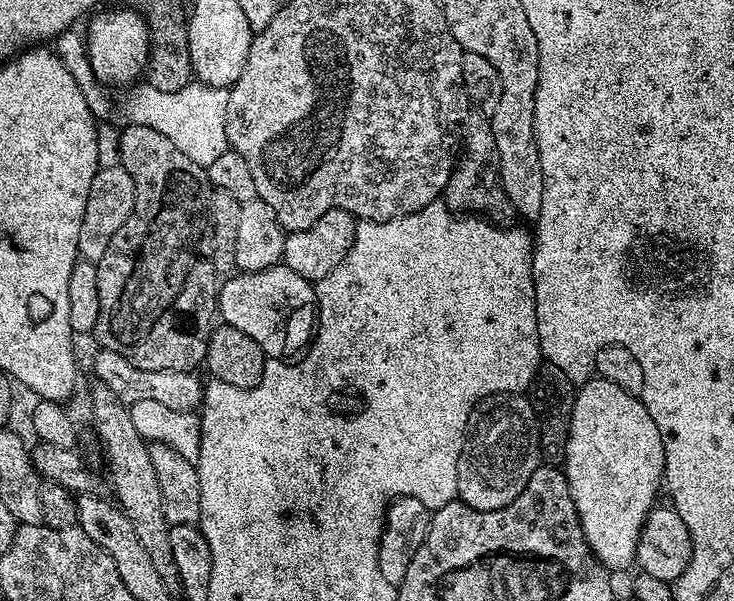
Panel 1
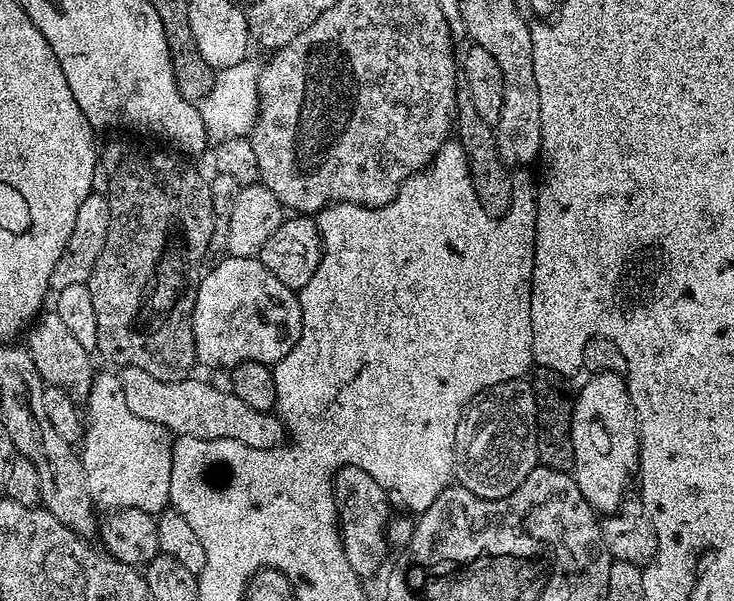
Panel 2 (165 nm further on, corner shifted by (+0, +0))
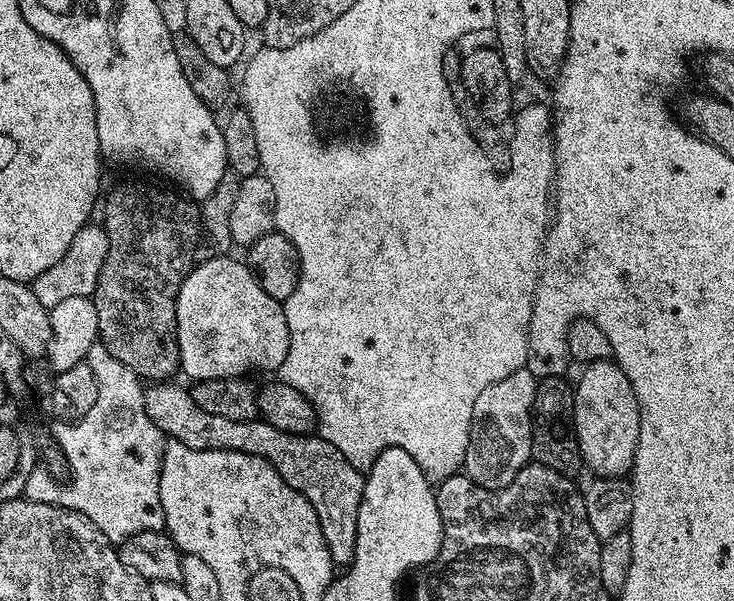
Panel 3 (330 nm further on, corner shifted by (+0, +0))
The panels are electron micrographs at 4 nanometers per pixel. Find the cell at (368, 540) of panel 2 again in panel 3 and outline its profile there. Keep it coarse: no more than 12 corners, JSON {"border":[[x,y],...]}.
{"border":[[176,382],[145,387],[150,422],[194,450],[272,464],[351,564],[366,476],[318,434],[206,414]]}

